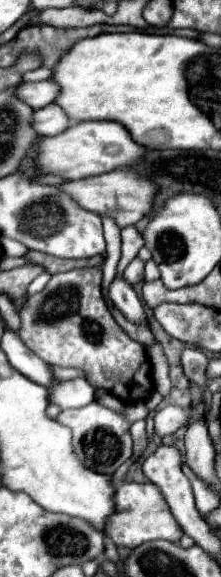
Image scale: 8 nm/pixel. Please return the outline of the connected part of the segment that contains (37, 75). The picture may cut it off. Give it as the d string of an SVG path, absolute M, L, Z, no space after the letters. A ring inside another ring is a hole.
M34 69L34 71L26 71L22 73L22 81L28 83L28 81L42 81L42 79L50 79L52 75L52 69Z

